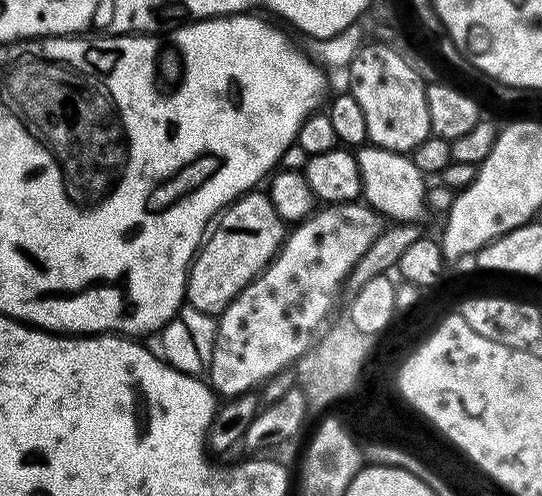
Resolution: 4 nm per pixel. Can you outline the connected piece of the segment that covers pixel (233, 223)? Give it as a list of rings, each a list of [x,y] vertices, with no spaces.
[[[253,190],[241,196],[239,200],[232,201],[220,213],[211,229],[210,236],[205,237],[200,244],[192,261],[192,266],[188,270],[187,303],[194,310],[202,310],[206,314],[219,317],[220,313],[227,310],[228,303],[272,263],[272,259],[280,251],[280,245],[284,243],[285,239],[285,221],[280,219],[271,200],[263,191]]]

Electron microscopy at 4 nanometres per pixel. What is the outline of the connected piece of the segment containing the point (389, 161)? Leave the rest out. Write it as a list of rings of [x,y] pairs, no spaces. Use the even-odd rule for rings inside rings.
[[[364,146],[355,153],[355,158],[364,187],[362,196],[369,208],[379,213],[381,217],[387,218],[389,216],[392,222],[416,222],[420,220],[419,216],[426,212],[426,177],[423,172],[418,170],[418,166],[414,166],[411,155],[403,152],[391,152],[375,146]]]

